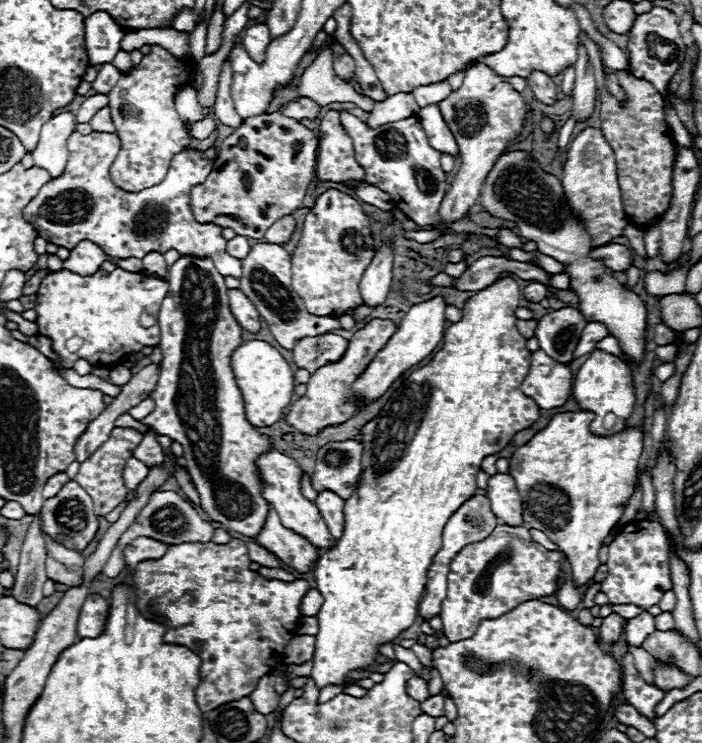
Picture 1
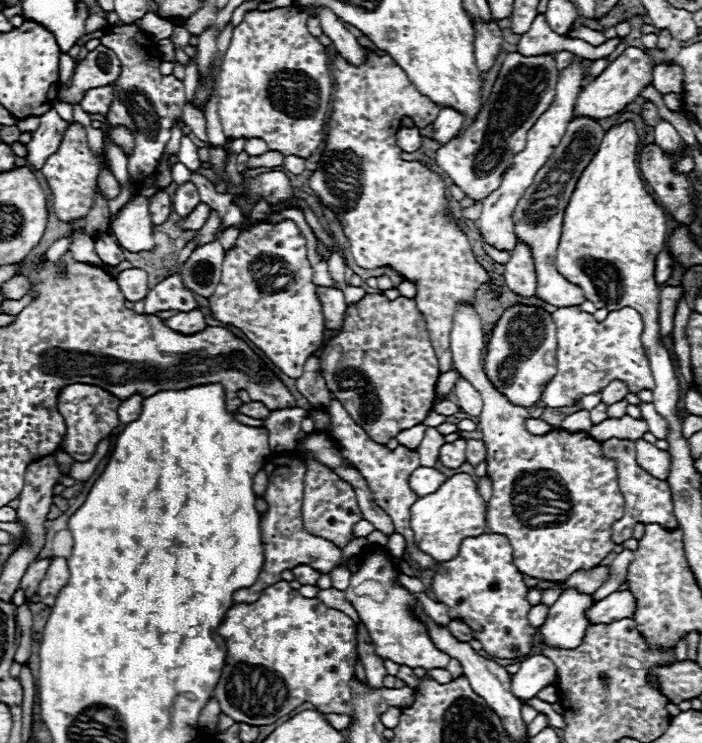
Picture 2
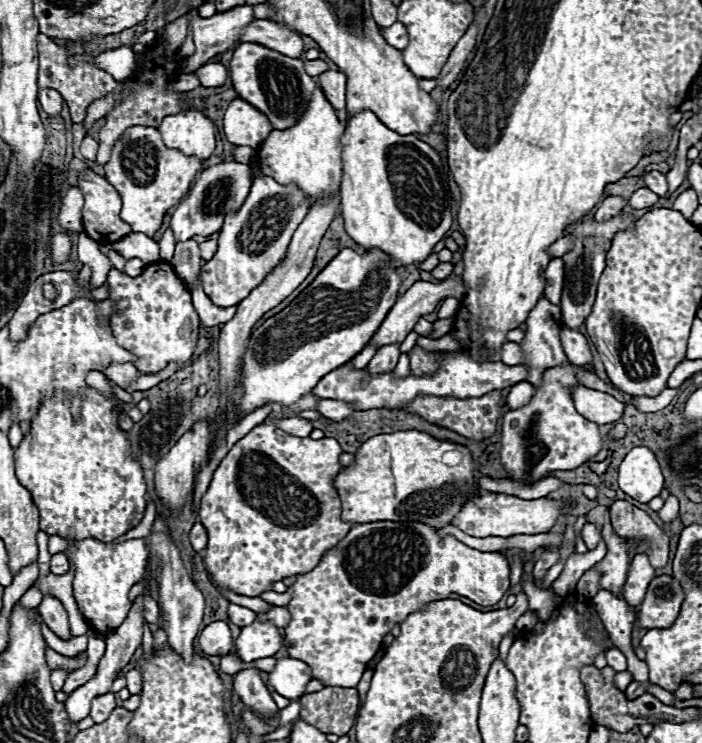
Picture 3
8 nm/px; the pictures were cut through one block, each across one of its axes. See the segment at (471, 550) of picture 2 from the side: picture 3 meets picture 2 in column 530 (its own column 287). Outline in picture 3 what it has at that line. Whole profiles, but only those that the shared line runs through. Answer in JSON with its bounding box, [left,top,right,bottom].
[284,522,508,688]

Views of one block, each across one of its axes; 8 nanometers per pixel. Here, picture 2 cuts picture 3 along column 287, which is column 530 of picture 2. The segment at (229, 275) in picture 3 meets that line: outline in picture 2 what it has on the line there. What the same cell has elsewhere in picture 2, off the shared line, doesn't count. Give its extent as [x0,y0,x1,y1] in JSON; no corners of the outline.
[512,118,604,308]

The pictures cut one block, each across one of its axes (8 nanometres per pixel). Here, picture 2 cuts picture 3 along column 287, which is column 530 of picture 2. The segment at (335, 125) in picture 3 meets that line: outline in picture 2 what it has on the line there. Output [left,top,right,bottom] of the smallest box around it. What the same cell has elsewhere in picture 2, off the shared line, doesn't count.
[476,58,582,250]

